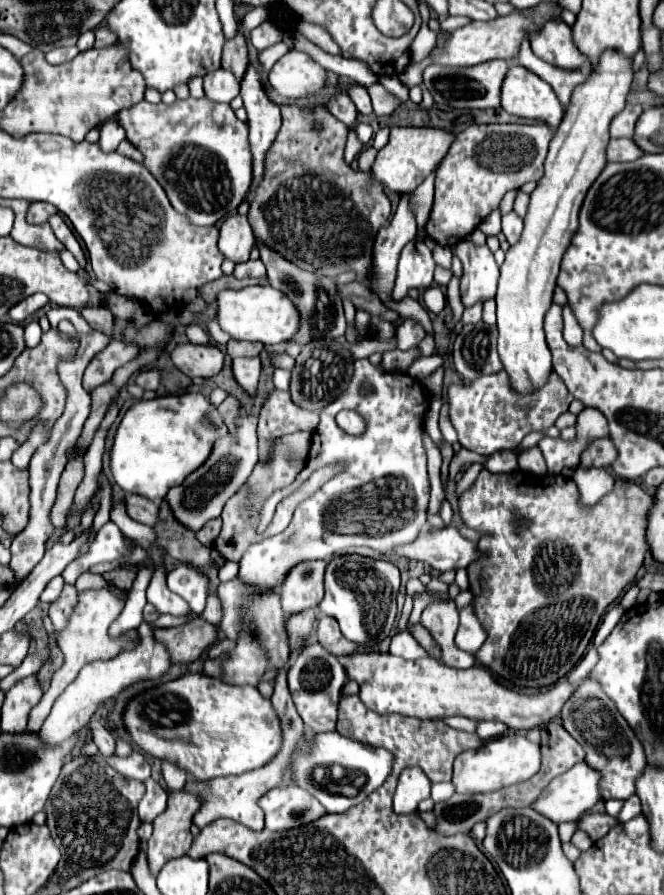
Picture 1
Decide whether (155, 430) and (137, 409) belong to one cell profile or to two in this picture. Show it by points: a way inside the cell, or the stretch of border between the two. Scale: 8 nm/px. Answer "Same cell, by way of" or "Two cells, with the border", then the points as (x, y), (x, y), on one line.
Same cell, by way of (148, 416)

